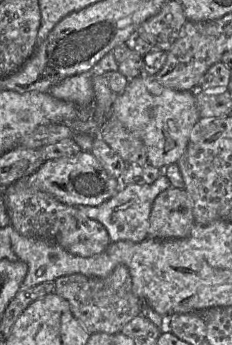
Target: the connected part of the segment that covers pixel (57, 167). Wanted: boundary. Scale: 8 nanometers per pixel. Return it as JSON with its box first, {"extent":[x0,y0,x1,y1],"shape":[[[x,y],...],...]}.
{"extent":[26,151,121,207],"shape":[[[84,151],[74,157],[44,161],[37,171],[26,177],[26,181],[29,187],[75,207],[98,206],[113,197],[121,187],[121,182],[110,176],[91,152]]]}

